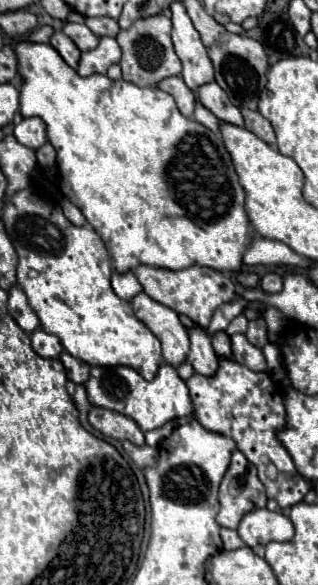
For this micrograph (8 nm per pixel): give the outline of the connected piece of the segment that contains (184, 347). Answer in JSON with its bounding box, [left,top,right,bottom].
[130,293,190,367]

